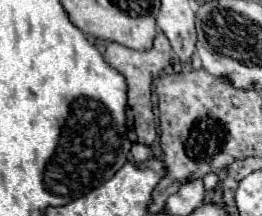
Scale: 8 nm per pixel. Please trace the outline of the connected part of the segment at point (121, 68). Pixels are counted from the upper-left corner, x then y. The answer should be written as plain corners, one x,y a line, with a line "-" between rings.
162,32
156,34
154,46
150,50
144,50
144,52
126,48
122,44
116,44
116,42
108,42
108,46
106,46
104,60
112,68
116,68
126,78
126,84
128,84
128,110
126,110
126,118
128,118
128,138
130,138
130,142
140,142
140,144
148,144
150,146
156,140
154,112
152,112
152,90
150,90
150,86
152,86
152,78
170,64
170,58
172,58
172,48
170,48
168,38

